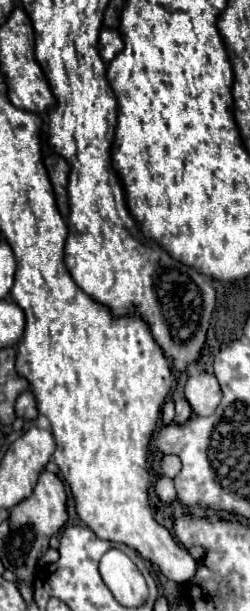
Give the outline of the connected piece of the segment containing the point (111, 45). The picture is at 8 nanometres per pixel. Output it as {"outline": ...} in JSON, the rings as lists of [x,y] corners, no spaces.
{"outline":[[[105,28],[99,36],[99,52],[103,56],[105,62],[109,62],[115,54],[121,52],[121,36],[117,30],[109,30]]]}

